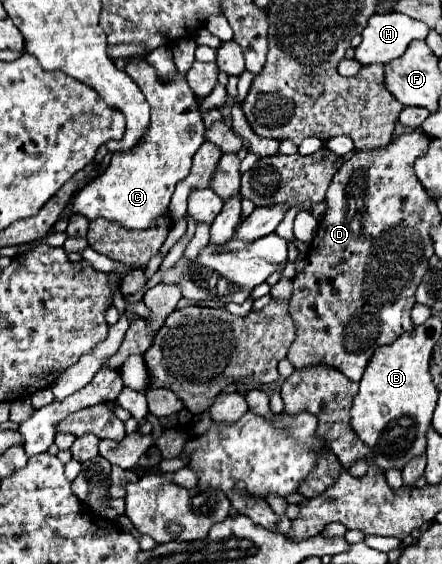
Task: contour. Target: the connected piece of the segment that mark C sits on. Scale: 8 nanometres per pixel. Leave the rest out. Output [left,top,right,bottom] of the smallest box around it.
[71,58,205,228]

